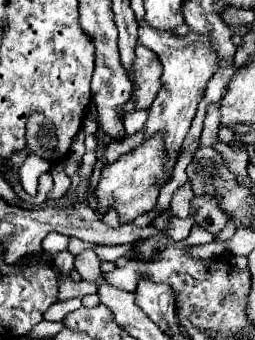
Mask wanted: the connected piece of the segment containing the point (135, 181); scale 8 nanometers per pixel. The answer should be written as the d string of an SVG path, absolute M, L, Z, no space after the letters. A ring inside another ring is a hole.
M156 136L152 140L142 142L138 148L124 154L118 162L106 166L100 172L100 182L94 190L98 200L96 210L104 216L110 208L114 208L120 224L132 222L136 216L146 214L156 206L158 190L160 190L156 182L162 178L164 178L164 146L162 146L162 138Z

